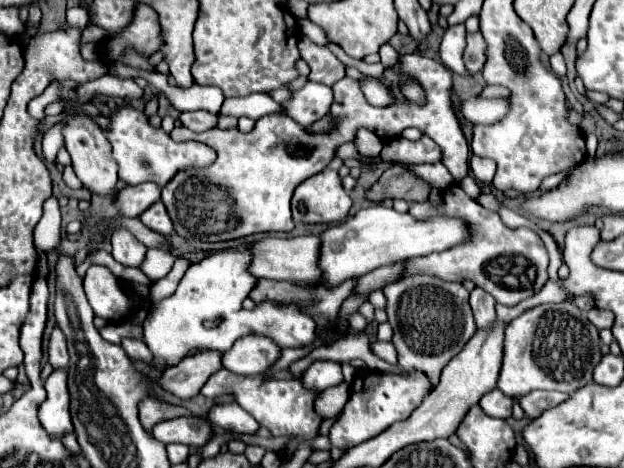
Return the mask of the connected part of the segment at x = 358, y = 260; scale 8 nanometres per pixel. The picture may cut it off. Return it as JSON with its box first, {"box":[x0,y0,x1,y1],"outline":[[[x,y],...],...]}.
{"box":[291,204,469,288],"outline":[[[373,204],[369,208],[359,210],[353,218],[327,228],[321,234],[319,246],[319,266],[321,278],[317,282],[291,282],[301,288],[333,288],[349,278],[365,276],[367,272],[387,266],[393,262],[403,262],[415,256],[427,256],[433,252],[443,252],[453,248],[469,236],[465,230],[465,222],[457,218],[431,218],[431,220],[415,220],[413,216],[399,214],[393,208],[385,208],[383,204]]]}

